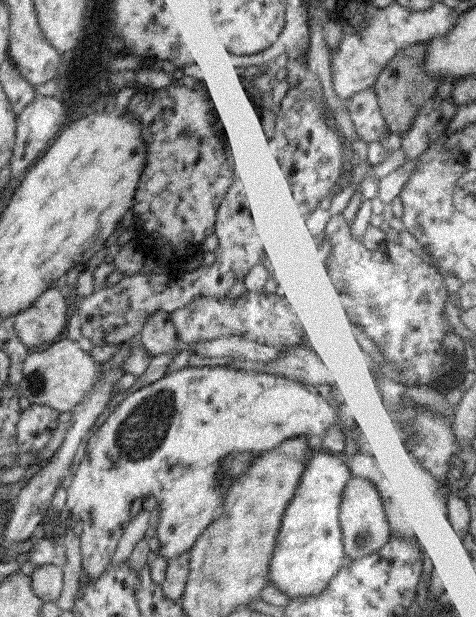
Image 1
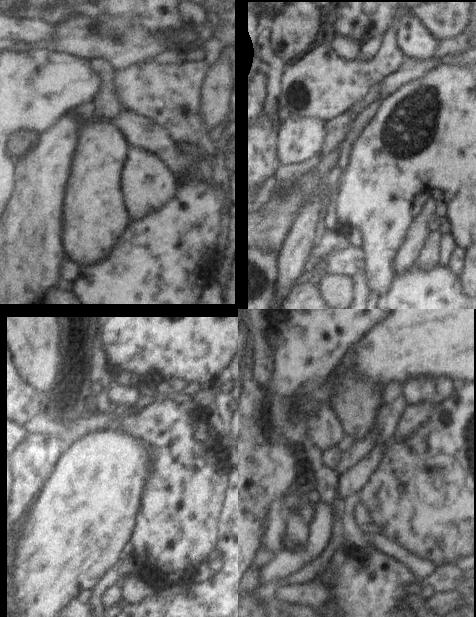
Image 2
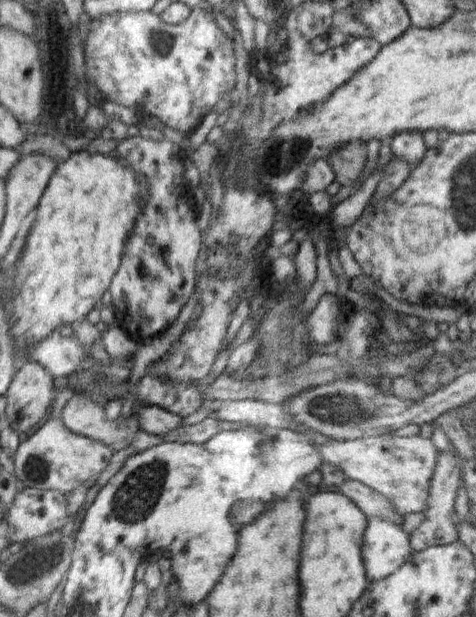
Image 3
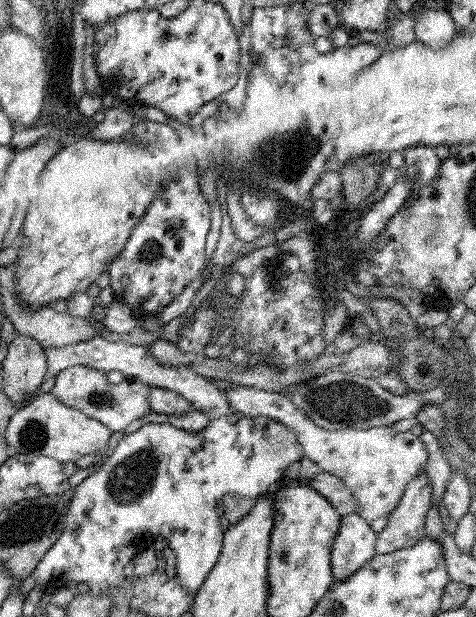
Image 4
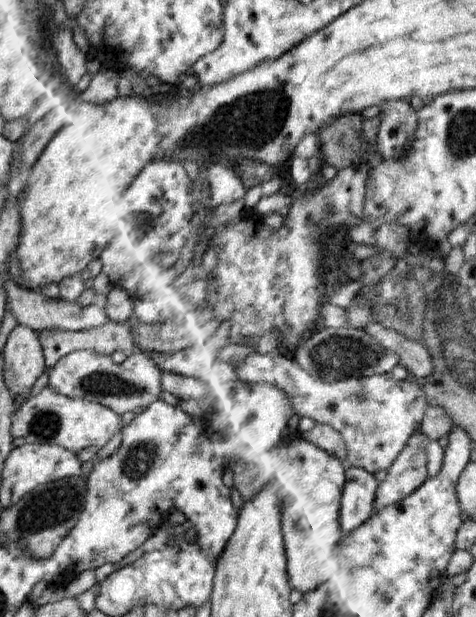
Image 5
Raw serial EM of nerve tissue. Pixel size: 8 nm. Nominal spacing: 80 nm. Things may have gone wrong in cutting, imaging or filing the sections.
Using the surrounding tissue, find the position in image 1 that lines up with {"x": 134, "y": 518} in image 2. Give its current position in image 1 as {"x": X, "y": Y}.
{"x": 140, "y": 195}

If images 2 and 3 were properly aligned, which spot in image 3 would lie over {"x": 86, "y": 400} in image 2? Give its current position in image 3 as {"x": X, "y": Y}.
{"x": 66, "y": 128}

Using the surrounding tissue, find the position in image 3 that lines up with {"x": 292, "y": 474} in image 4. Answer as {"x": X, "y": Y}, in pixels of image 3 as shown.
{"x": 312, "y": 479}

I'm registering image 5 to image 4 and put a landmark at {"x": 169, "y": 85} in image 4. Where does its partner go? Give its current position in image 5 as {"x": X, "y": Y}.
{"x": 148, "y": 50}

